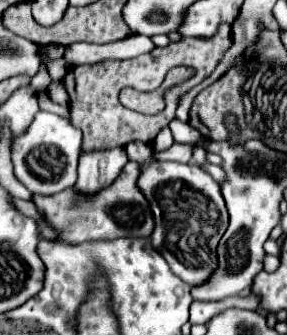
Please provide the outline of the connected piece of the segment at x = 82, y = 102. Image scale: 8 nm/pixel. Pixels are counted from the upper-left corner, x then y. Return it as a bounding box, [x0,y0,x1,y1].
[61,25,233,153]

